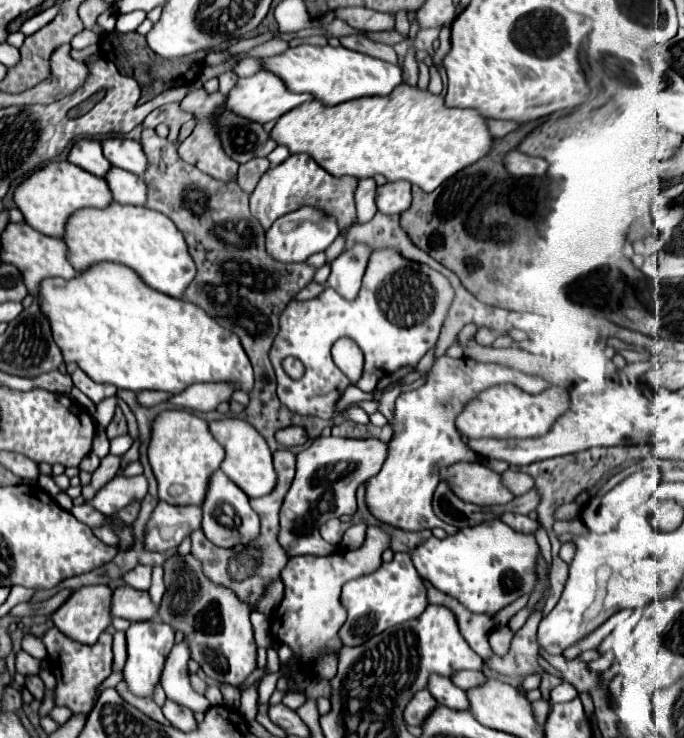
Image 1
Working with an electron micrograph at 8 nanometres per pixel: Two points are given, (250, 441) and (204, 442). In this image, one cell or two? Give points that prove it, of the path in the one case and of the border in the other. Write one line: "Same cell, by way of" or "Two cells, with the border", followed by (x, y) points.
Two cells, with the border (209, 423), (210, 432), (212, 432), (214, 438), (218, 440), (218, 442), (224, 447), (225, 450), (225, 462), (222, 462), (221, 469)

